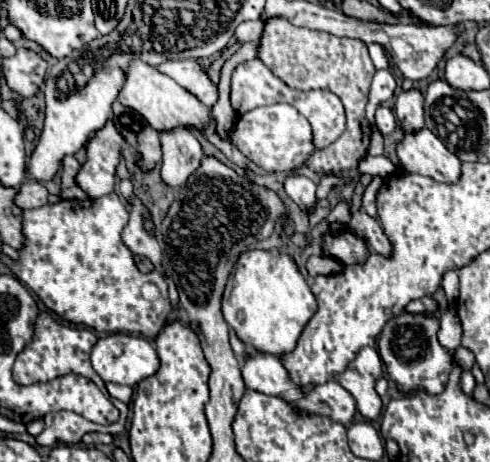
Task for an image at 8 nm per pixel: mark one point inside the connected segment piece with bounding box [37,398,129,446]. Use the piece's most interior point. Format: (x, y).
(68, 427)

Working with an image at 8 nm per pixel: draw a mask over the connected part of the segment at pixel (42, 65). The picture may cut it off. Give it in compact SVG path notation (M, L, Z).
M19 48L15 56L1 60L1 72L7 80L7 86L23 98L35 96L43 84L47 62L33 50Z

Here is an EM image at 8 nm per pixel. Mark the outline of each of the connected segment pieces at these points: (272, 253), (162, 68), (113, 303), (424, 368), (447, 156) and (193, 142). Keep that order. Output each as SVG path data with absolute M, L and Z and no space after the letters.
M247 250L233 266L221 310L227 324L245 344L267 354L283 354L295 348L303 326L317 310L317 302L289 254L279 250Z
M169 60L159 64L157 70L171 76L179 86L195 94L205 106L213 106L219 100L217 86L197 60Z
M115 192L101 198L59 200L35 210L23 210L23 234L27 242L25 248L19 250L19 262L1 258L59 318L99 332L131 332L155 338L167 322L171 302L161 274L155 274L159 298L145 300L141 296L145 274L137 268L135 254L147 256L155 266L161 264L159 244L145 232L143 214L147 214L147 210L141 200L135 198L129 218L127 206Z
M407 312L391 318L385 324L379 336L379 356L385 362L389 376L401 390L413 392L417 388L425 388L431 394L443 392L451 372L451 358L447 350L437 342L437 328L439 320L435 316Z
M427 128L405 136L397 146L397 154L407 172L429 176L443 184L457 184L461 178L459 158Z
M175 128L171 132L161 132L163 160L161 160L161 180L179 190L185 180L199 168L203 152L199 140L187 128Z

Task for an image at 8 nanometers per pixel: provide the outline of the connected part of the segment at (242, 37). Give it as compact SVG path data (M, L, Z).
M261 20L243 22L235 30L235 38L239 42L257 42L261 38L261 32L263 32L263 22Z

